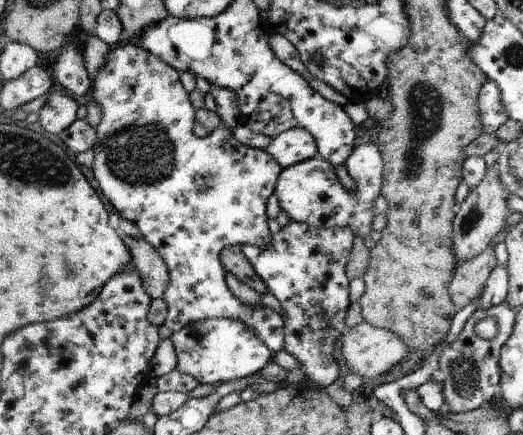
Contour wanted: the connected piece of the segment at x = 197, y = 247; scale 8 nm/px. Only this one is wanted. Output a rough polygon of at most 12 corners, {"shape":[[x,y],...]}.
{"shape":[[135,41],[93,80],[100,192],[166,262],[172,332],[283,317],[220,252],[272,242],[283,168]]}

